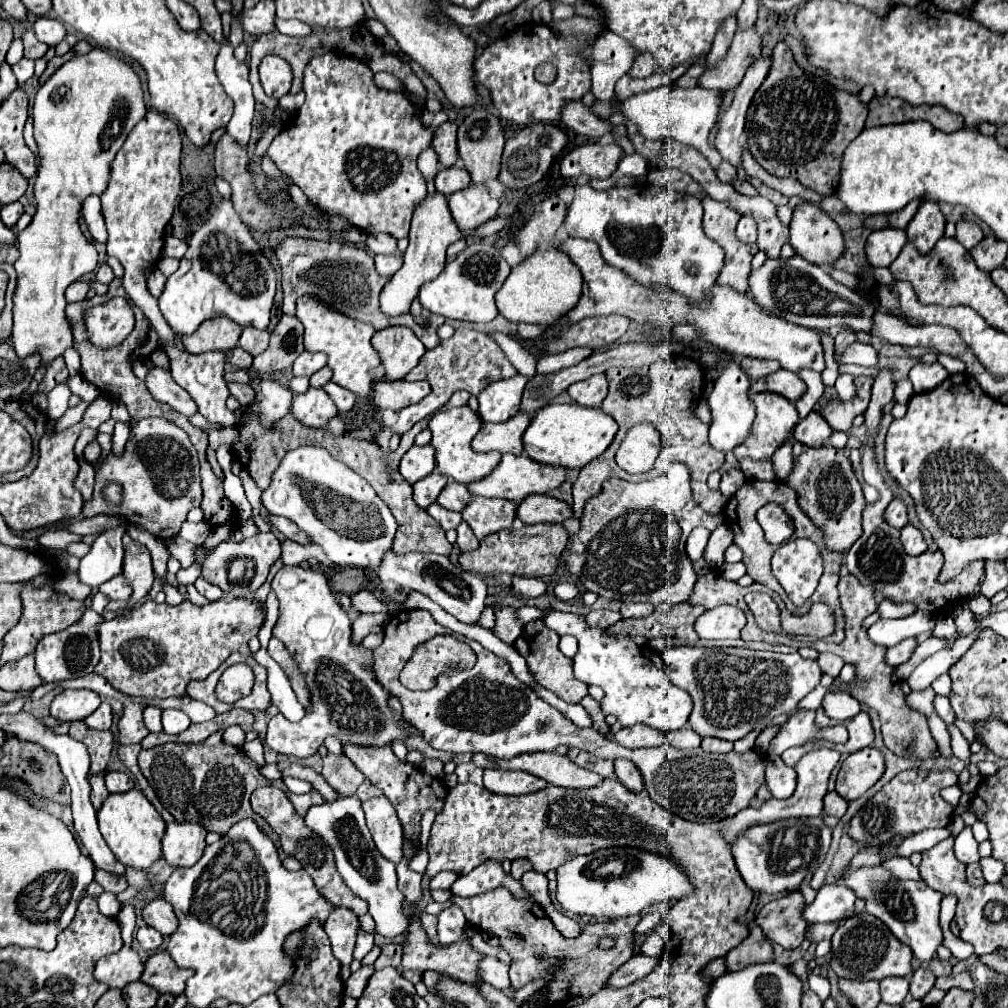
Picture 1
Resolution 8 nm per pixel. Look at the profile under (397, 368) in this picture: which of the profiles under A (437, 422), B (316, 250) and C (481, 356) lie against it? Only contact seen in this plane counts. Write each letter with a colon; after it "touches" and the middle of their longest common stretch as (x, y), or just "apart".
A: apart
B: touches (409, 329)
C: touches (417, 363)

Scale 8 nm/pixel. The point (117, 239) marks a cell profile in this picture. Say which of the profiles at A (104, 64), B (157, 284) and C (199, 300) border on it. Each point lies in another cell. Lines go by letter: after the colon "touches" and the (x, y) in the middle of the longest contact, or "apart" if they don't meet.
A: touches (119, 149)
B: touches (147, 282)
C: touches (162, 316)

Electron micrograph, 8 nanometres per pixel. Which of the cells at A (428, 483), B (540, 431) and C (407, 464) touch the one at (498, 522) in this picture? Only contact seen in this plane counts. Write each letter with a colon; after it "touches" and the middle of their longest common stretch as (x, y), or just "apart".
A: apart
B: apart
C: apart

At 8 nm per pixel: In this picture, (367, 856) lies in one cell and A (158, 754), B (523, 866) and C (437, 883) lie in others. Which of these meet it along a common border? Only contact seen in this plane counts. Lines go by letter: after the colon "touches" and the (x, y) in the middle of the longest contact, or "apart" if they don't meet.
A: touches (312, 805)
B: apart
C: apart

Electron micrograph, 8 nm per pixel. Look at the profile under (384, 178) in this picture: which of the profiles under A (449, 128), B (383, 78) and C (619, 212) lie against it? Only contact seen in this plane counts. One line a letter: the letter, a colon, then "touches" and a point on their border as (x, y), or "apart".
A: touches (432, 138)
B: touches (382, 87)
C: apart

